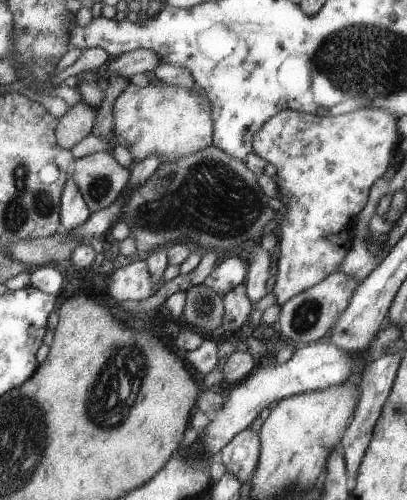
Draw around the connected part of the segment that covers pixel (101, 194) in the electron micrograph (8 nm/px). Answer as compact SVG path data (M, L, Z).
M99 151L76 160L70 176L93 213L116 202L129 182L130 173L110 152Z

